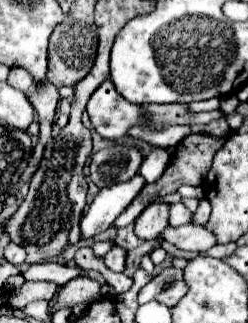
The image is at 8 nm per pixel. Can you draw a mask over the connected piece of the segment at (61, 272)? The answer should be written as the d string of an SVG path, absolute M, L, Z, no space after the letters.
M36 263L29 266L27 274L29 274L29 280L33 280L33 282L39 282L39 280L47 282L49 280L49 282L55 282L55 284L63 286L71 278L79 276L81 268L67 268L66 264L58 263Z

